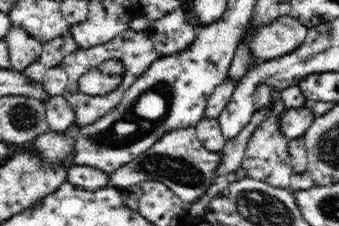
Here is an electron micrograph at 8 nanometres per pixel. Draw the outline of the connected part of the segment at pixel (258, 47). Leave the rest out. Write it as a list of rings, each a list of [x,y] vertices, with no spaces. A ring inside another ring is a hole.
[[[281,16],[269,25],[261,26],[249,39],[252,54],[261,59],[272,60],[278,57],[283,57],[288,53],[295,51],[305,41],[308,32],[308,27],[293,16]]]

